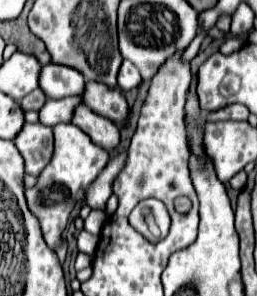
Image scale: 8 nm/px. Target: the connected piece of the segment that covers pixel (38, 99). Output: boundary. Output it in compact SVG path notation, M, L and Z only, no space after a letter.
M35 89L35 91L31 91L25 99L21 99L21 107L23 107L25 111L39 111L45 101L47 101L47 95L43 95L41 89Z

